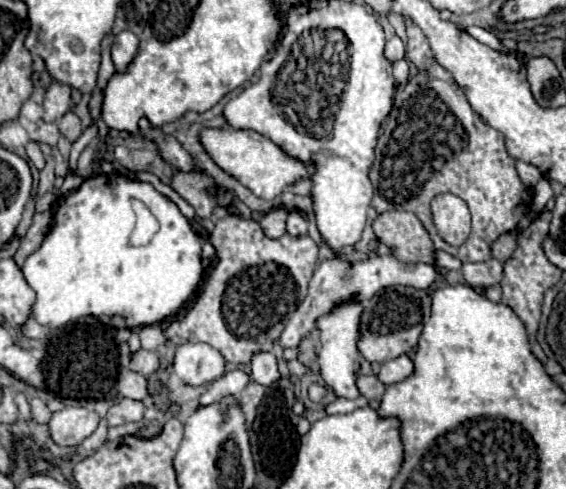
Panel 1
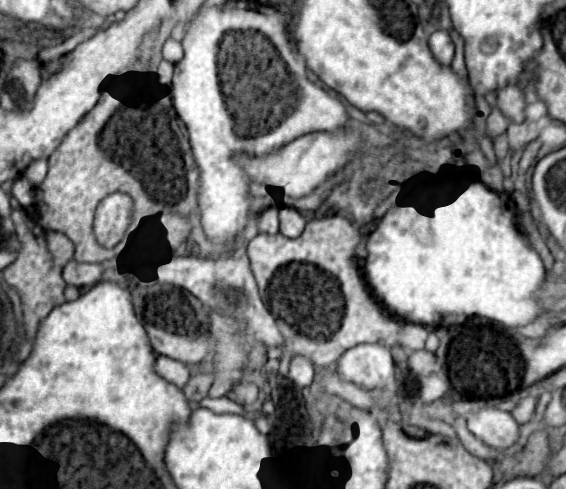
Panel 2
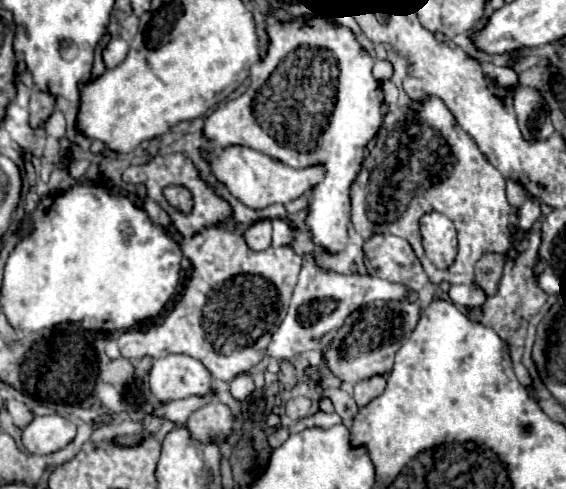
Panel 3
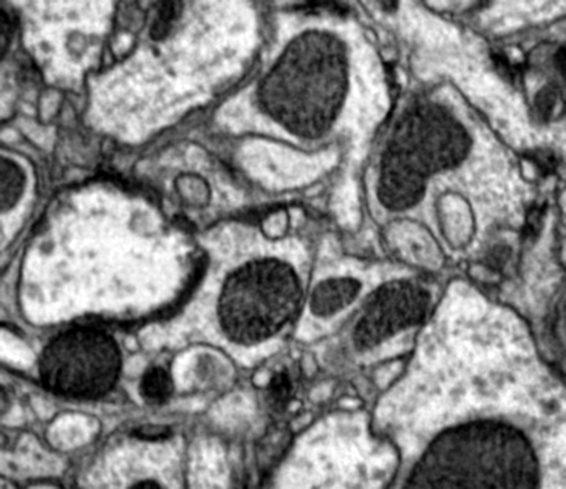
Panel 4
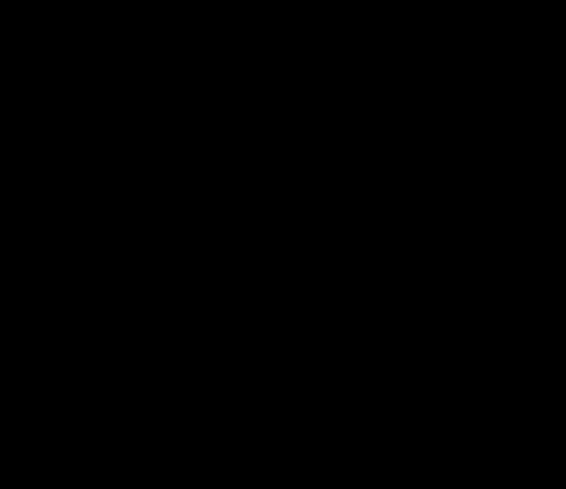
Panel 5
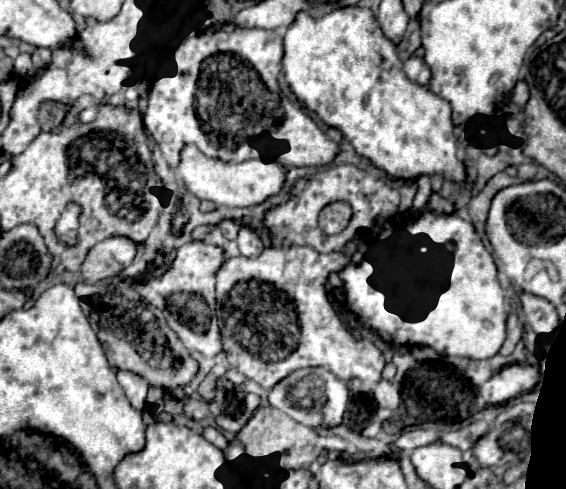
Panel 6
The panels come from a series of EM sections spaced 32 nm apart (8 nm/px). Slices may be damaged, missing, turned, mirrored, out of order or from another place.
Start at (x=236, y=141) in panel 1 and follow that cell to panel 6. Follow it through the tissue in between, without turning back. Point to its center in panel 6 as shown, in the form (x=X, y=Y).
(x=207, y=178)

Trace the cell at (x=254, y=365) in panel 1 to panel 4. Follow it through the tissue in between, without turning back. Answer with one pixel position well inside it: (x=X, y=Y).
(x=263, y=377)

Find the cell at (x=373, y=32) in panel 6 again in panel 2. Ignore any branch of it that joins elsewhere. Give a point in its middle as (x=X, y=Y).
(x=362, y=37)

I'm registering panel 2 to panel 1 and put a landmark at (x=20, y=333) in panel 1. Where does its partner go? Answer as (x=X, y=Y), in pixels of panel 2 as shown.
(x=545, y=333)

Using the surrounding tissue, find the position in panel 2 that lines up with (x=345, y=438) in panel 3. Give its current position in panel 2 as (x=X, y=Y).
(x=197, y=421)

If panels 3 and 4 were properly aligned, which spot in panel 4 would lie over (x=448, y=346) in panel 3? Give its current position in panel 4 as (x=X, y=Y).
(x=468, y=325)

